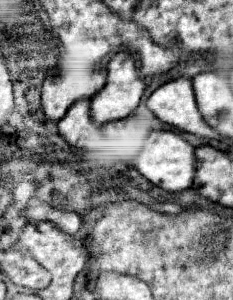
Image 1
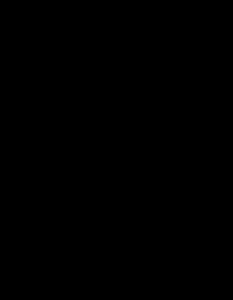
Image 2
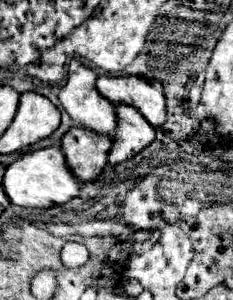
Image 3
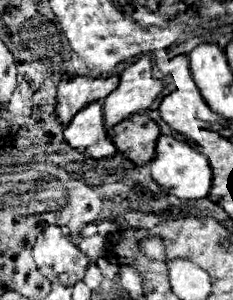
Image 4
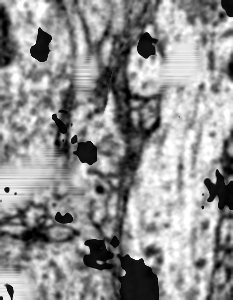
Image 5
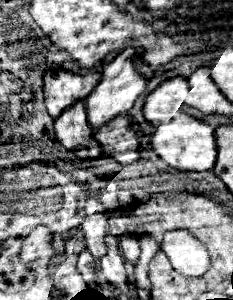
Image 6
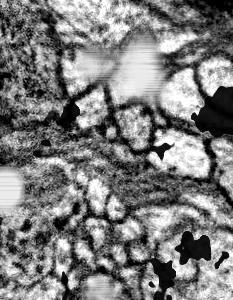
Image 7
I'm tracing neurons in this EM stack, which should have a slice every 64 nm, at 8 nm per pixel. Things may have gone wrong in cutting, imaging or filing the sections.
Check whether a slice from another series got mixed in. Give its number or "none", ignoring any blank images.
5

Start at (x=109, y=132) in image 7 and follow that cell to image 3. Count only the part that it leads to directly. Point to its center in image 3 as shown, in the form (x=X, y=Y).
(x=132, y=133)

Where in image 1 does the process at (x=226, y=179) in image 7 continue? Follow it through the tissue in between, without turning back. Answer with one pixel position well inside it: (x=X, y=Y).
(x=218, y=178)

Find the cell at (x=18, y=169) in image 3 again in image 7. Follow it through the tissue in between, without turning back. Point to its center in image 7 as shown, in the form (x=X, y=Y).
(x=177, y=154)

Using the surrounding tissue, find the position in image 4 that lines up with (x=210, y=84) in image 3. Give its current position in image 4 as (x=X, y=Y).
(x=9, y=87)

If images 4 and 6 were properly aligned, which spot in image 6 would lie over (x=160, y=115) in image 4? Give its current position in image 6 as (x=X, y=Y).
(x=141, y=117)

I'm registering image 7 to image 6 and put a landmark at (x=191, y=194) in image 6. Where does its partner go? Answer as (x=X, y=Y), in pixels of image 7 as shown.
(x=185, y=203)

